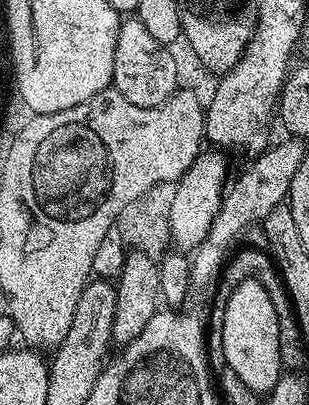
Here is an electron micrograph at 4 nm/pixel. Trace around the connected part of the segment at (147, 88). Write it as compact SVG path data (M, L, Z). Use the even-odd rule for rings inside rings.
M138 17L124 18L119 24L111 81L121 97L125 97L125 101L133 101L133 105L142 107L161 106L180 86L177 65L171 56L170 46L156 41L145 30L145 25L141 25Z

